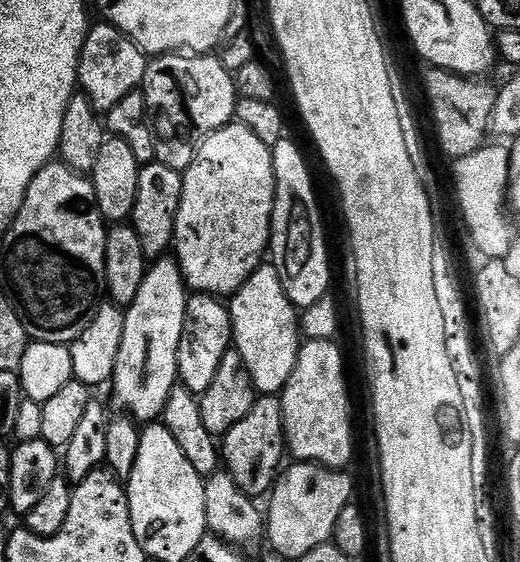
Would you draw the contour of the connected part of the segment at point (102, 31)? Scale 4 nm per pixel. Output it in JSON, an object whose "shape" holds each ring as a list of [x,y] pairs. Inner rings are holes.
{"shape":[[[102,21],[99,24],[99,27],[91,26],[87,30],[82,56],[78,59],[78,87],[98,112],[105,113],[112,110],[118,102],[124,101],[128,93],[143,86],[148,56],[111,23]]]}

